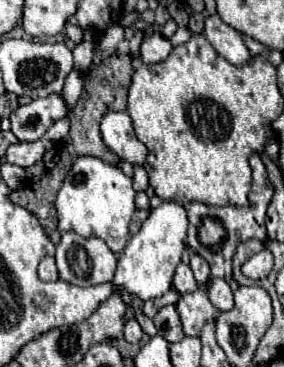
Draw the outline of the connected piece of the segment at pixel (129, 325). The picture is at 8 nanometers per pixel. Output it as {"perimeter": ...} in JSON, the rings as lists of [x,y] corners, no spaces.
{"perimeter":[[[129,319],[129,321],[125,323],[125,341],[137,343],[141,337],[143,337],[143,331],[141,331],[139,323],[137,323],[135,319]]]}

